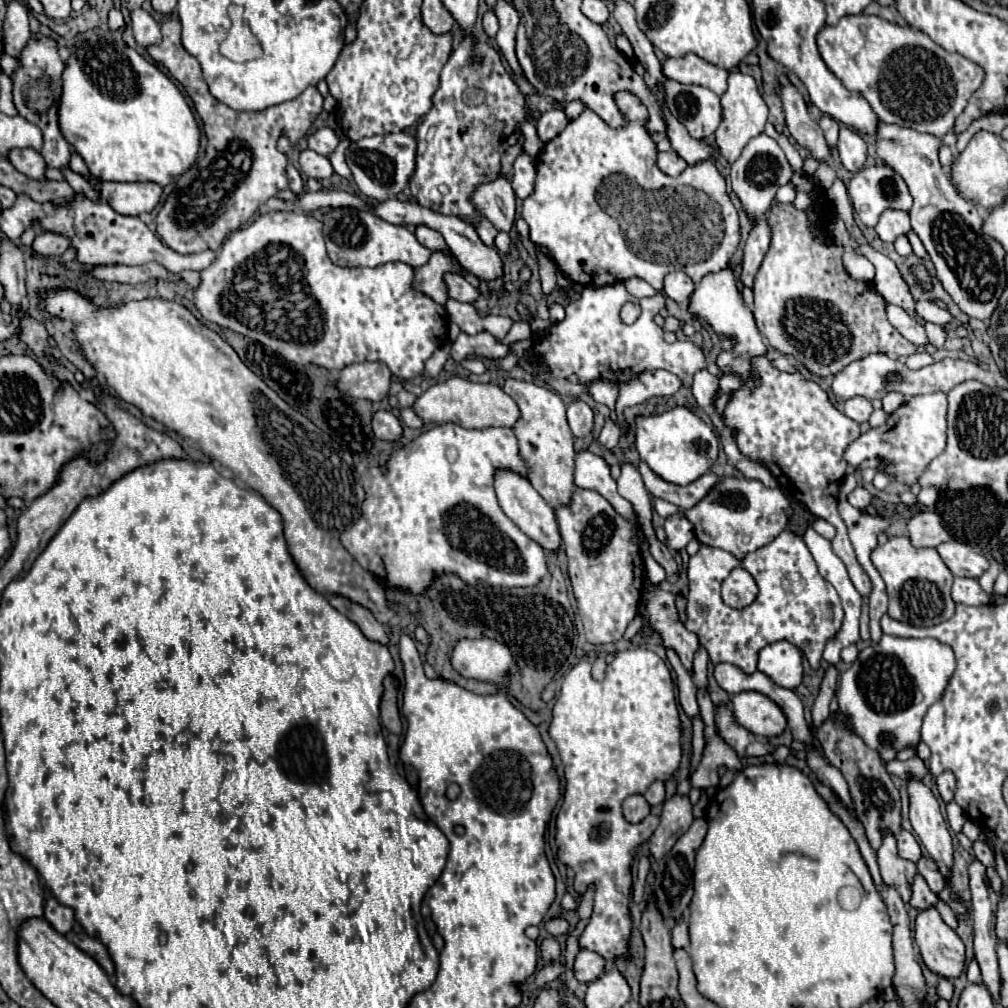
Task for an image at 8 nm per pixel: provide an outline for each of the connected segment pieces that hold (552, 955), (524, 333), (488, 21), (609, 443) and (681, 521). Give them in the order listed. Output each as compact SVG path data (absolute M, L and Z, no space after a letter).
M547 937L541 941L541 957L545 961L557 961L561 955L561 949L559 949L559 943L555 941L555 937Z
M517 321L517 323L513 323L511 331L507 333L507 337L504 337L499 341L504 344L509 344L513 343L513 341L523 341L523 339L529 339L529 323Z
M485 13L483 15L483 31L487 33L487 37L495 37L497 35L497 29L499 29L499 23L497 23L497 17L494 13Z
M609 419L609 421L605 423L605 427L603 427L601 435L599 435L599 443L601 443L605 449L613 451L613 449L619 445L619 437L621 437L619 425L617 425L617 423L613 423L613 421Z
M677 511L675 515L665 519L665 533L667 533L667 543L677 551L685 549L685 545L695 537L693 525L689 523L683 511Z

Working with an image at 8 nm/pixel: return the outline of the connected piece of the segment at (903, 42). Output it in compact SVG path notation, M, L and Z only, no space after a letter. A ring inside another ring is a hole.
M851 15L843 17L833 27L823 27L817 33L817 49L829 71L849 91L857 91L861 97L865 97L883 123L911 127L919 133L929 133L935 137L943 137L953 129L955 119L963 113L969 97L983 81L983 69L969 59L945 51L923 31L917 31L913 27L899 27L875 15Z

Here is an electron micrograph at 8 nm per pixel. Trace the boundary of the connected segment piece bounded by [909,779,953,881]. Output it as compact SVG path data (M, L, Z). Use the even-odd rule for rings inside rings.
M909 779L909 819L941 875L949 881L953 867L953 841L949 829L931 789L915 779Z

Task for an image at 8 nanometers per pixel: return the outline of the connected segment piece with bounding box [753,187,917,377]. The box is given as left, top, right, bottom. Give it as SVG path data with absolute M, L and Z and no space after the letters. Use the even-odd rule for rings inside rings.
M815 187L809 197L811 207L807 211L801 211L791 203L771 205L767 219L773 233L771 245L753 285L753 315L759 333L769 341L769 347L793 355L809 371L821 377L835 375L851 361L871 353L909 357L917 347L887 321L887 301L883 295L873 283L853 279L845 271L841 245L831 237L823 241L817 239L815 231L825 231L825 217L829 215L829 201L823 189ZM789 301L791 337L785 325Z

